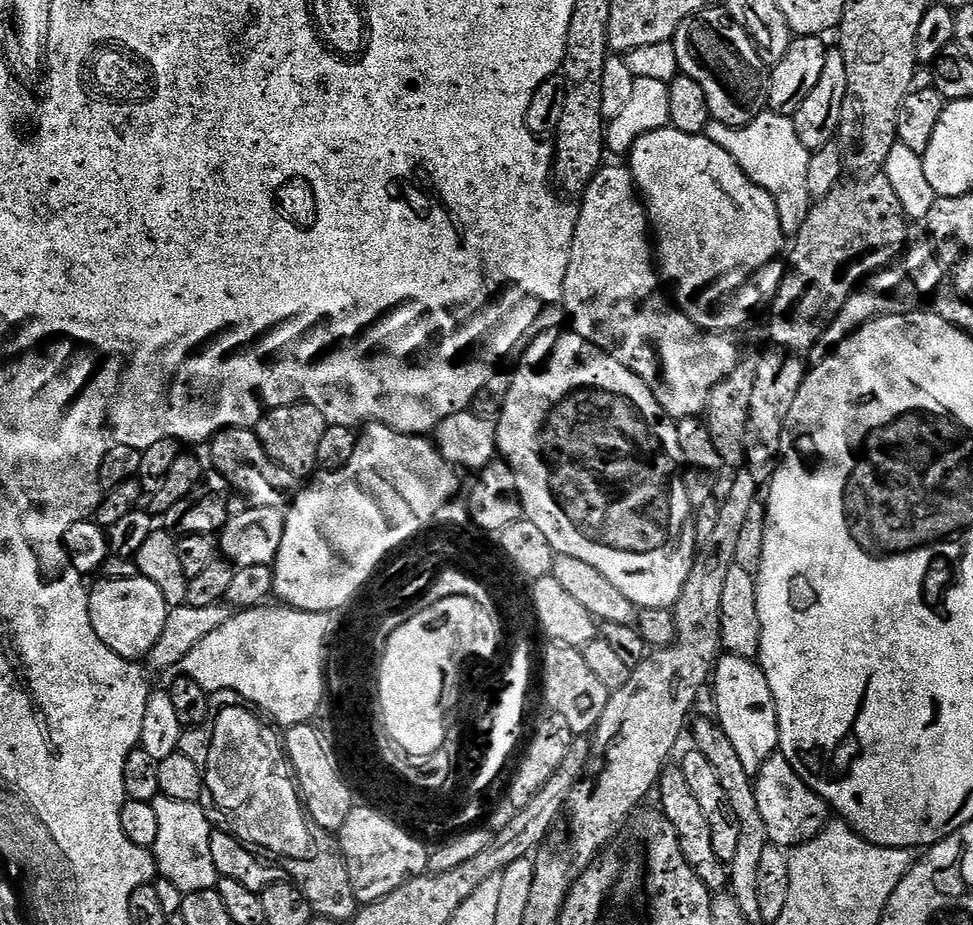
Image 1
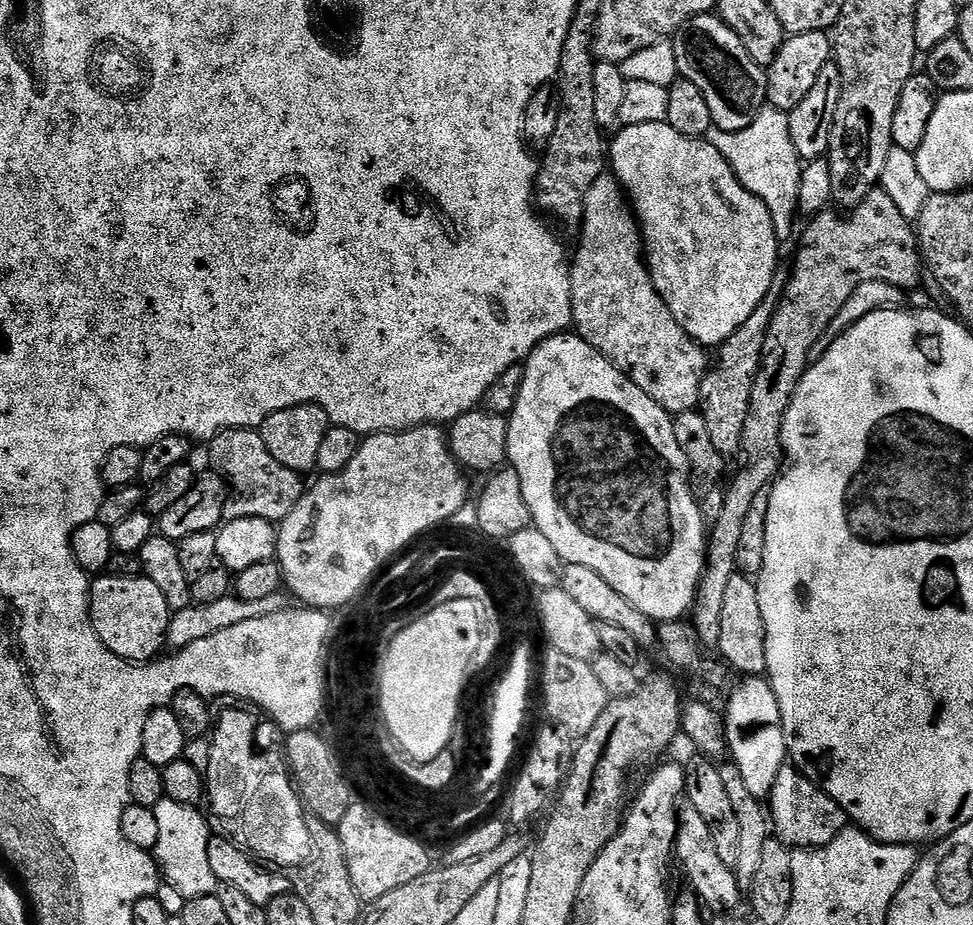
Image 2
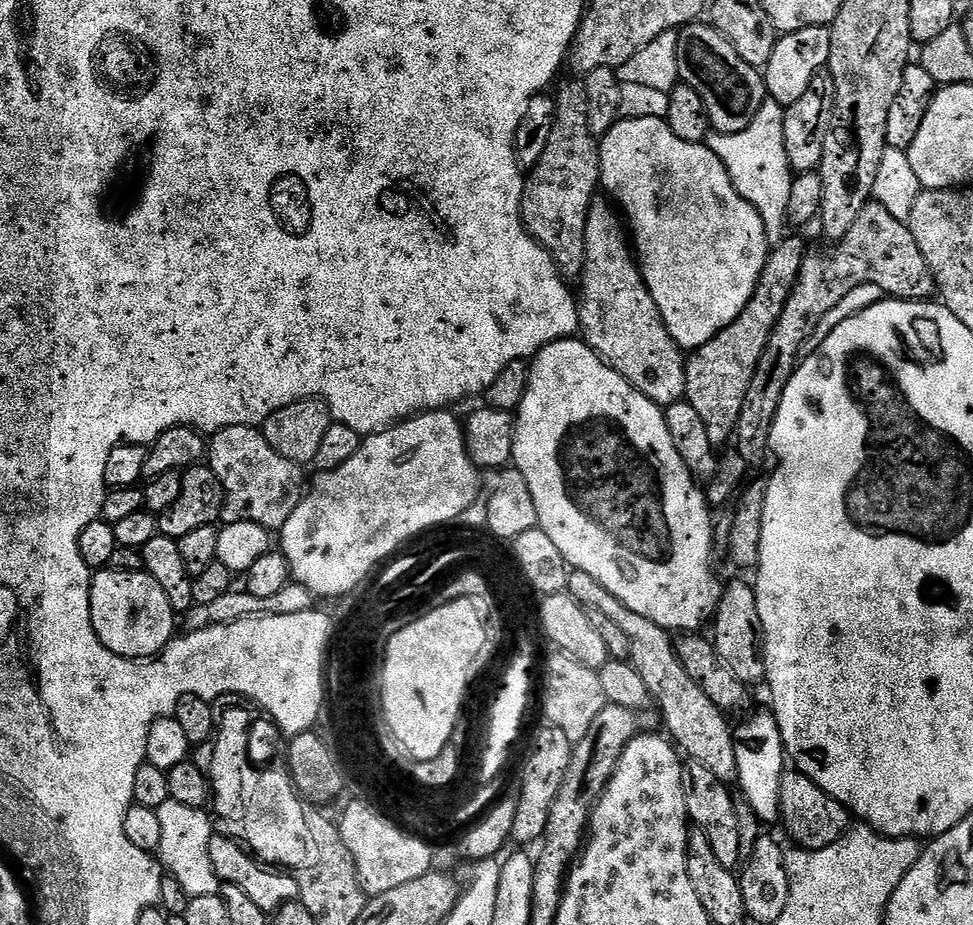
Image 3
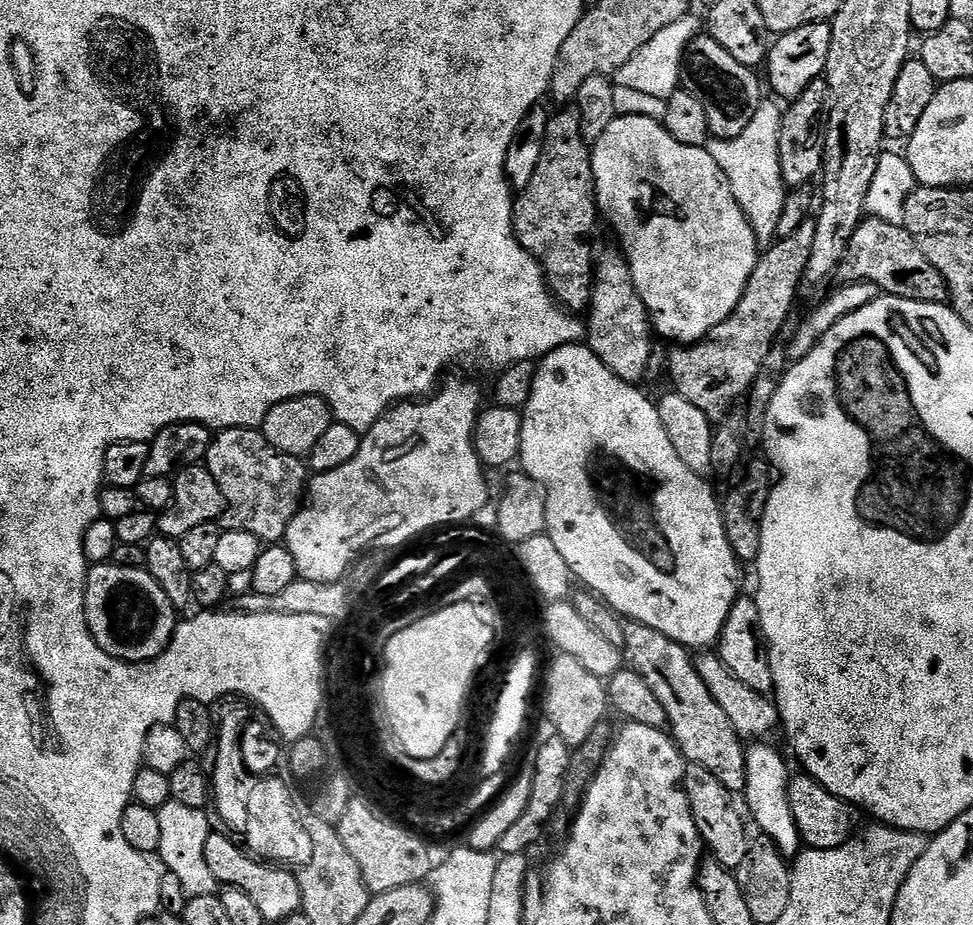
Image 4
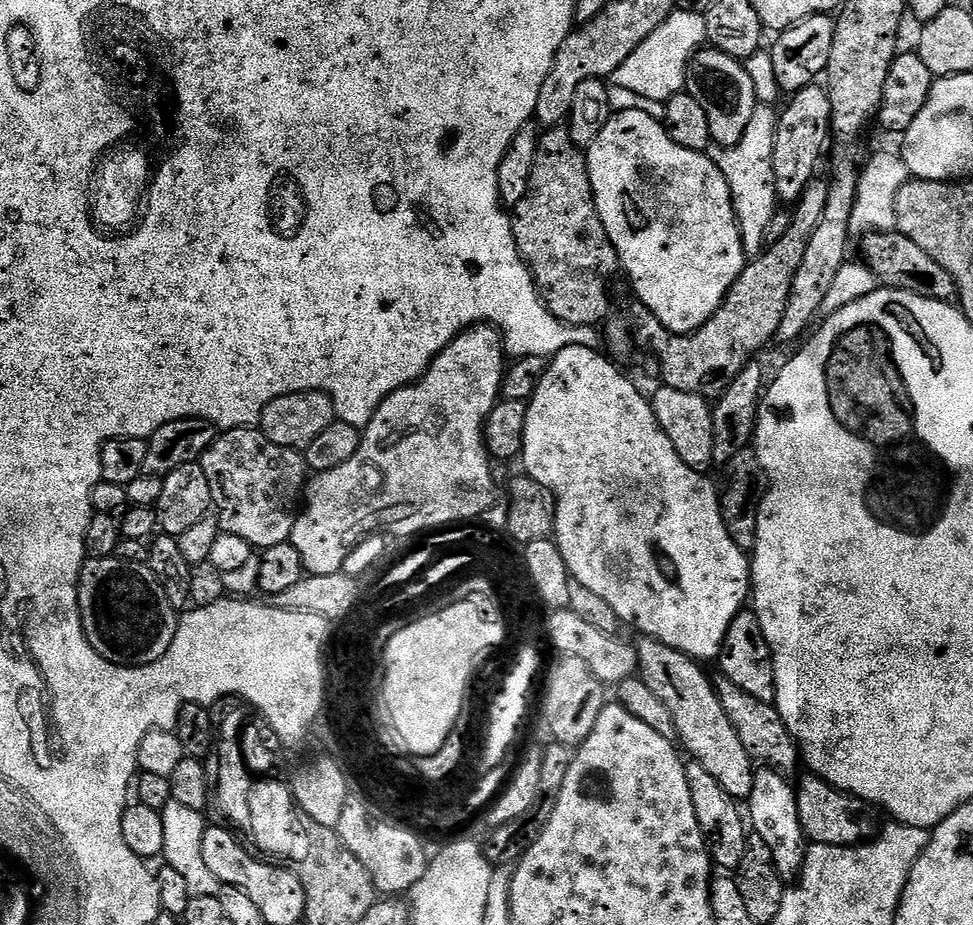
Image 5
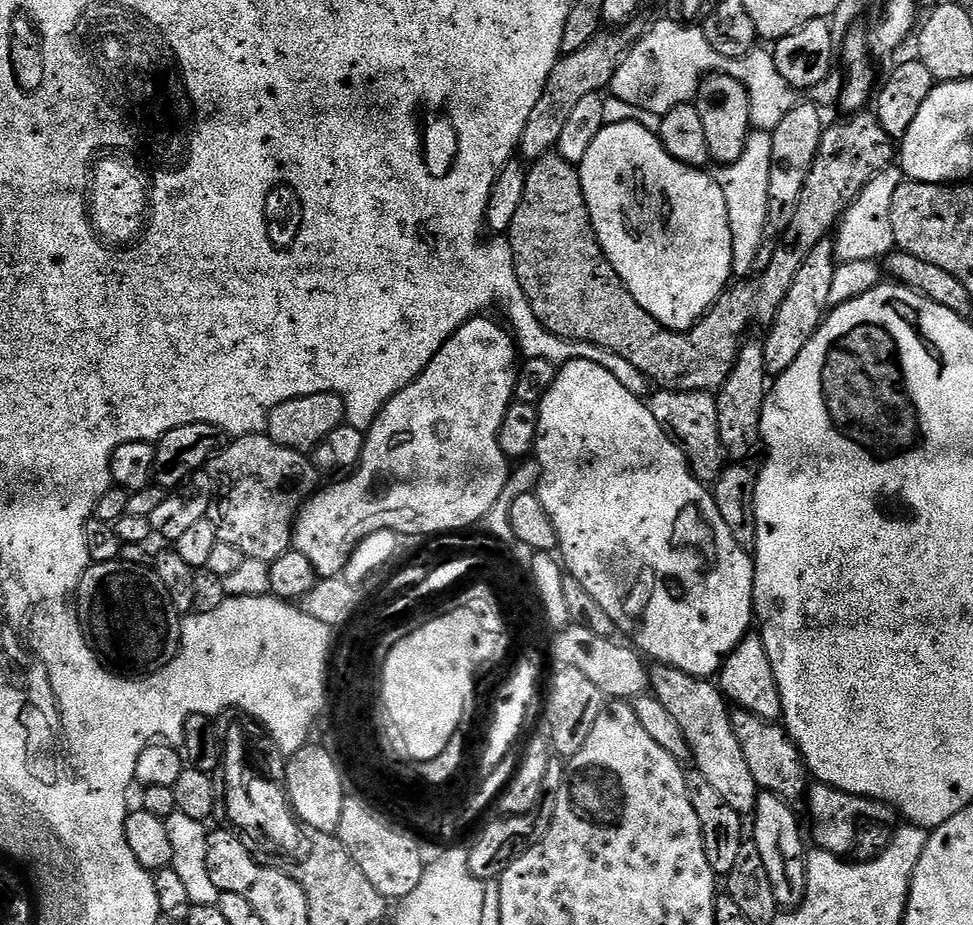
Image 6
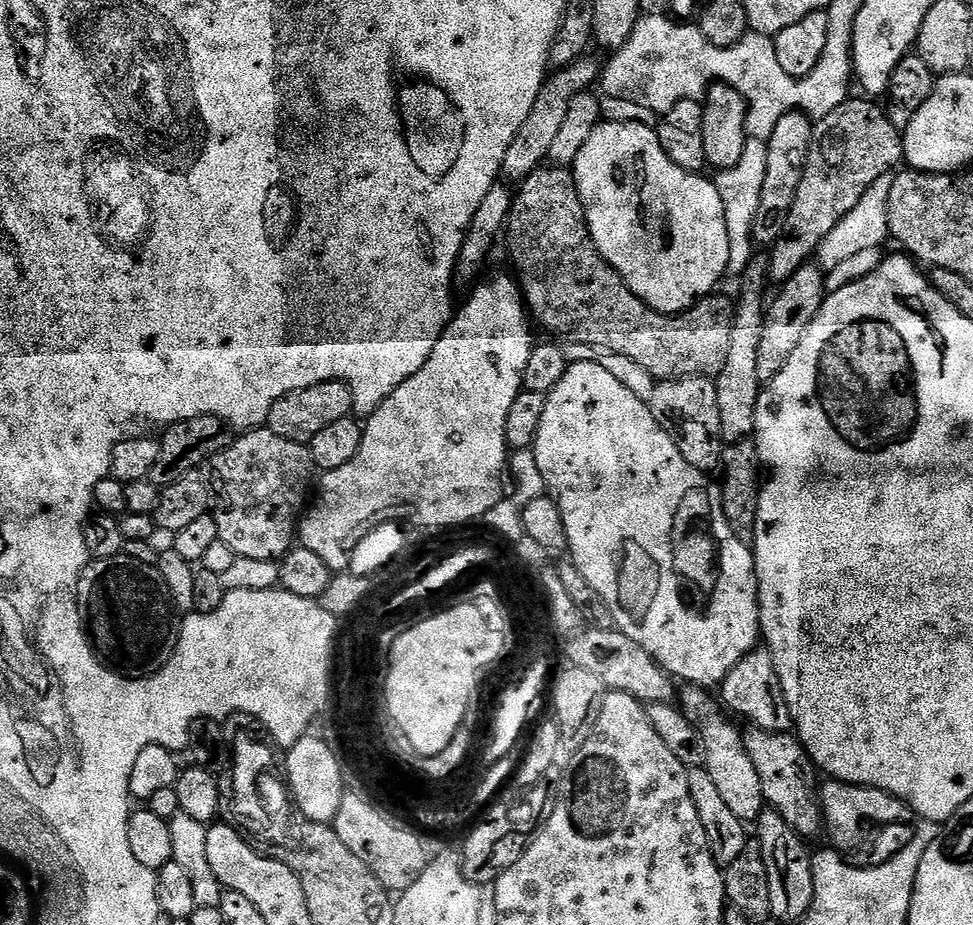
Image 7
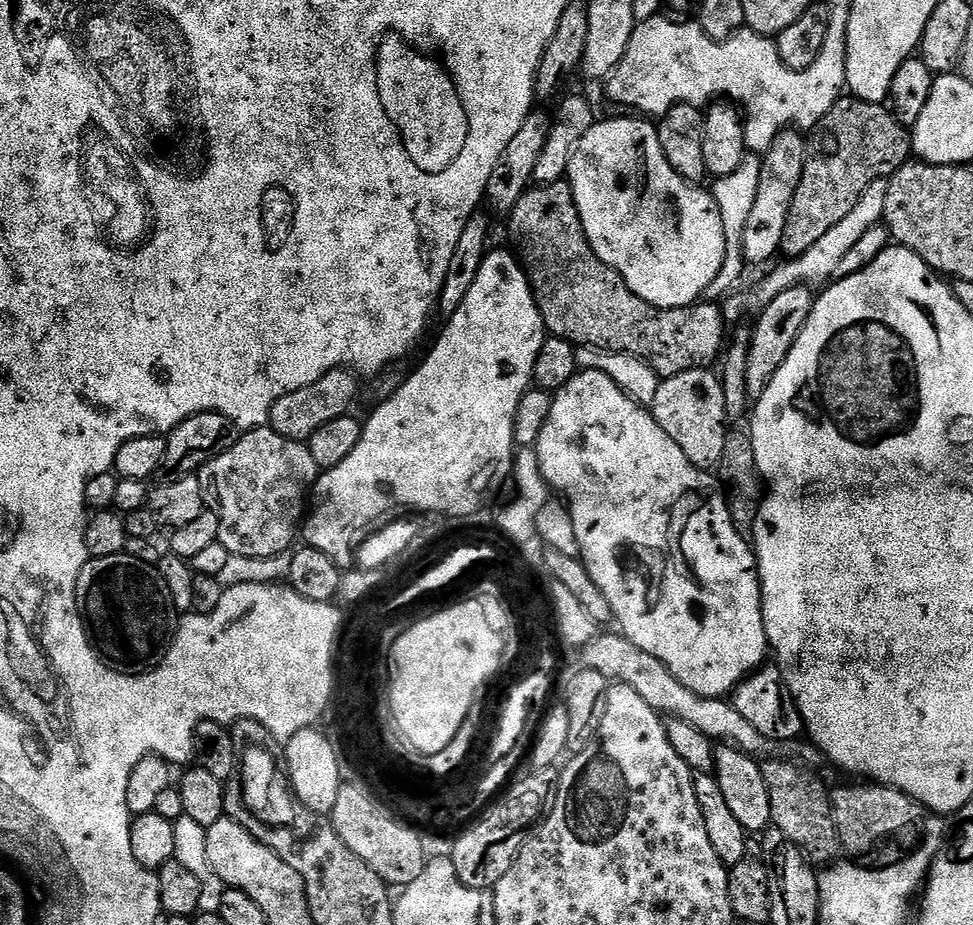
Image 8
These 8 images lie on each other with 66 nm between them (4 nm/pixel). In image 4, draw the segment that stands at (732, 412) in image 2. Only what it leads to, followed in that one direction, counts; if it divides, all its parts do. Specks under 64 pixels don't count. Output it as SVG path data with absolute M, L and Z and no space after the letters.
M809 218L806 222L802 222L802 226L798 226L798 230L794 230L794 234L790 234L790 238L777 239L754 266L754 274L750 274L750 282L734 314L730 314L726 322L714 326L714 330L710 330L710 334L706 334L697 344L686 344L671 349L673 352L668 356L668 372L672 375L673 386L676 387L673 389L682 398L686 398L686 402L698 406L698 410L702 410L702 414L706 414L709 420L719 422L732 412L734 408L732 403L739 396L741 399L748 394L752 383L760 377L769 363L774 352L772 347L775 346L776 339L779 338L780 331L783 330L784 323L787 322L788 315L796 304L796 295L799 294L800 288L802 289L806 262L810 262L810 254L814 246L815 229L815 219Z

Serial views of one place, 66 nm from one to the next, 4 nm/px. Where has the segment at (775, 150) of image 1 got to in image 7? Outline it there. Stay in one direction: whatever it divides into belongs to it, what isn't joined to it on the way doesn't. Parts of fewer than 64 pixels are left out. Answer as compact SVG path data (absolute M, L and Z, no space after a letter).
M749 139L746 150L742 150L742 158L738 158L738 166L723 169L720 177L715 177L714 183L722 194L722 202L726 210L726 230L730 234L730 262L728 272L739 278L744 267L754 253L752 227L754 216L758 214L758 202L762 202L762 186L766 182L766 162L768 158L768 145L763 140Z

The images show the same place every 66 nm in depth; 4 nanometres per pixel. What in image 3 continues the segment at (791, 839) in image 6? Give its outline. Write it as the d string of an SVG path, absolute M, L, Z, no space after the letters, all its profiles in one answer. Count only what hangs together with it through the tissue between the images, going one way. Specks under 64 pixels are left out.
M771 711L756 712L749 720L744 720L734 728L736 745L736 780L740 784L739 795L754 810L756 817L765 825L781 819L780 795L782 794L782 778L786 771L786 753L782 734L775 716Z

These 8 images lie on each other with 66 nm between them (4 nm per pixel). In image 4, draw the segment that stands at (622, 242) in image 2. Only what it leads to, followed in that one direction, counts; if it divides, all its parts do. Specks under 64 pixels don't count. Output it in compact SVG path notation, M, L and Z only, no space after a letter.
M623 255L608 256L599 261L594 272L592 302L586 312L586 344L594 355L618 378L639 385L652 360L654 329L646 306L632 285L628 261Z

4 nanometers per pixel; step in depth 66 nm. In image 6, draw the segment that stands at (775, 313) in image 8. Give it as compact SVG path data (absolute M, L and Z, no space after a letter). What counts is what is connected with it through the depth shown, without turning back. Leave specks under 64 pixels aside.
M825 238L810 250L806 262L798 269L798 275L790 286L790 294L782 298L782 306L778 306L778 314L767 325L768 337L763 337L762 343L765 350L765 366L772 374L779 374L792 365L794 358L806 350L806 342L814 338L814 334L820 329L820 324L830 311L830 289L834 283L834 274L838 267L838 261L831 239Z

